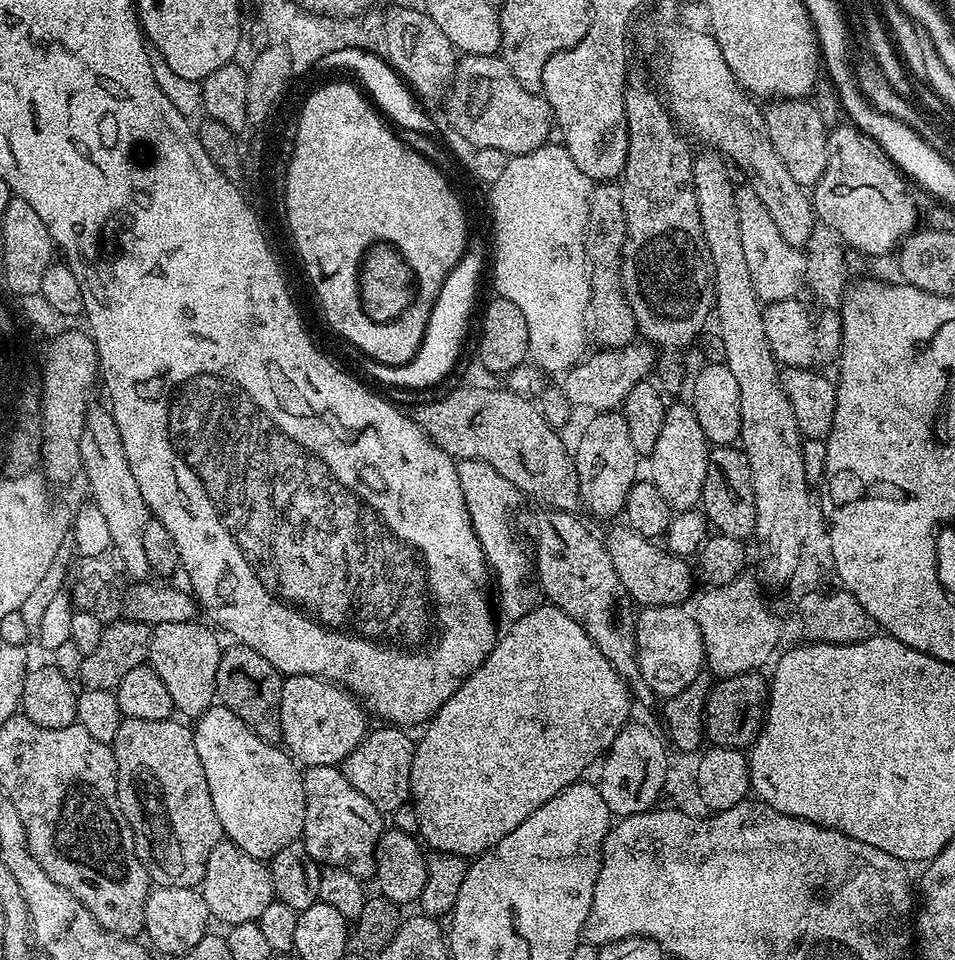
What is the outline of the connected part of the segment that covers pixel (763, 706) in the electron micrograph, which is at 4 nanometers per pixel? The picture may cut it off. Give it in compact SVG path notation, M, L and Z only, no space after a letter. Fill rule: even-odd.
M759 671L726 676L713 683L706 698L704 711L704 734L715 747L747 749L756 741L760 727L764 725L764 714L768 711L769 681L760 677Z

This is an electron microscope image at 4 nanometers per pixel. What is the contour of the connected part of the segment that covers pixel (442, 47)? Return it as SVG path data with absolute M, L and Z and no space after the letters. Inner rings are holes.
M389 7L384 16L384 44L385 50L387 49L385 55L388 63L392 65L392 69L400 75L400 79L412 89L413 93L424 102L436 99L439 101L446 85L456 74L458 53L450 42L450 38L446 38L446 34L442 34L442 30L438 30L438 25L419 7Z

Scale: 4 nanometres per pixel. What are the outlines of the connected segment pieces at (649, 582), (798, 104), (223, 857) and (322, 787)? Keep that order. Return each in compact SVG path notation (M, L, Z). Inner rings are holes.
M619 522L606 535L606 547L610 554L610 562L614 562L614 570L618 570L618 578L622 578L622 586L626 586L628 597L637 605L653 608L654 606L684 606L693 599L692 596L692 576L694 580L694 568L687 559L676 556L668 551L667 547L658 545L649 537L640 536L634 529L628 527L627 523Z
M776 98L769 108L763 109L766 130L770 134L770 142L774 142L774 150L778 150L778 158L782 158L782 166L790 170L790 178L805 186L815 186L822 178L828 161L828 133L816 105L808 98L786 100Z
M222 838L216 843L214 850L210 850L202 891L209 917L216 919L217 916L224 926L256 922L259 921L262 910L266 910L266 906L270 906L274 899L272 870L265 861L246 854L246 850L242 850L231 840Z
M337 765L330 766L314 766L313 768L305 767L302 772L304 778L304 793L306 794L306 818L304 819L304 835L302 837L306 850L310 854L310 858L314 858L317 864L324 868L341 868L342 870L350 870L350 874L364 878L376 871L376 844L380 841L380 835L386 831L386 820L379 810L374 806L374 802L370 802L370 798L366 798L366 794L358 794L358 790L354 790L354 786L350 786L350 782L346 782L343 771Z

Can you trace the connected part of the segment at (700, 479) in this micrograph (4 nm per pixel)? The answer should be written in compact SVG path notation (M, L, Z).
M669 403L666 407L666 418L662 422L662 430L658 434L658 442L650 457L650 479L654 486L658 486L658 494L666 498L666 506L670 506L673 513L685 512L700 504L702 486L706 482L709 451L708 439L706 434L702 434L702 426L698 426L698 418L691 403Z

